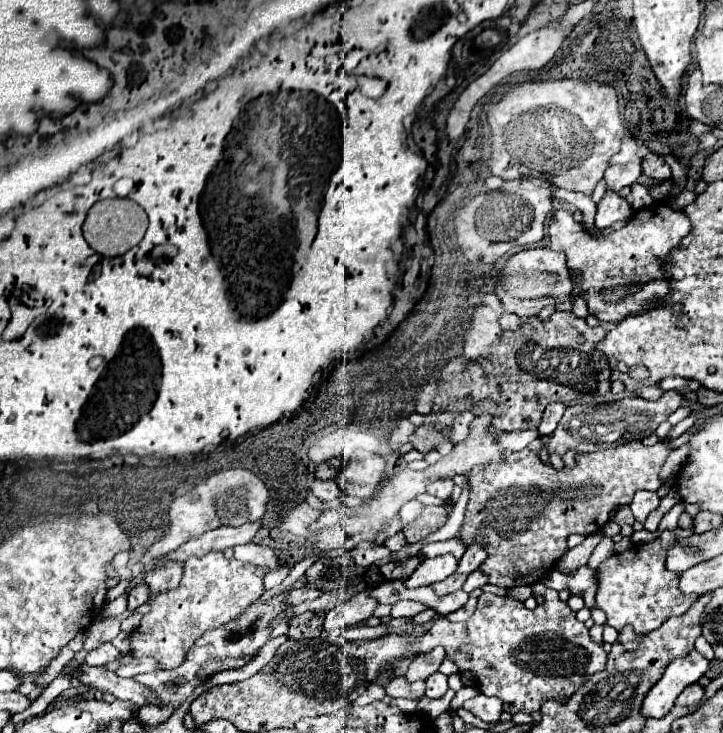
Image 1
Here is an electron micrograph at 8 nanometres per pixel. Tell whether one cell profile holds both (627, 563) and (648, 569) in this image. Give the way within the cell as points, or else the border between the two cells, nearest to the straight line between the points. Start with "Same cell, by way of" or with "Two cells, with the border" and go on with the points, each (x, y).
Same cell, by way of (635, 574)

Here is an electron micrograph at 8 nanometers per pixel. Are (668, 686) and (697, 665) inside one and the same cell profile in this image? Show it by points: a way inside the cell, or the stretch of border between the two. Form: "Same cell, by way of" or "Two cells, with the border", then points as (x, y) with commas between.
Same cell, by way of (680, 673)

